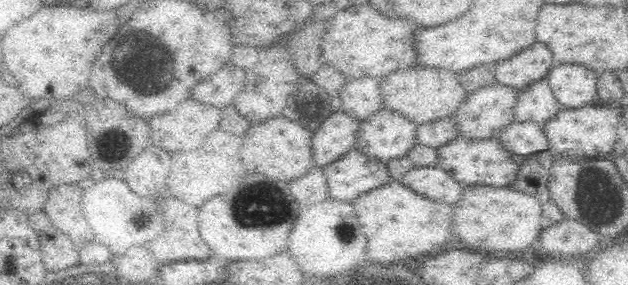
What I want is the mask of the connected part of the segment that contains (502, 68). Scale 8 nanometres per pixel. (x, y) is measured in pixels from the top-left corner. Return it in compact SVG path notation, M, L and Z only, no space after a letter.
M536 43L530 49L496 63L496 81L502 85L525 88L534 81L547 78L554 66L552 49L544 43Z

